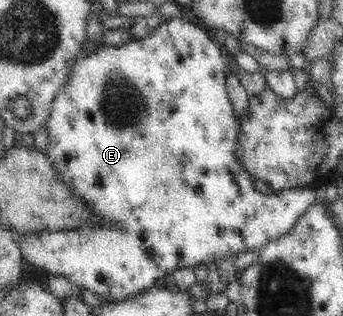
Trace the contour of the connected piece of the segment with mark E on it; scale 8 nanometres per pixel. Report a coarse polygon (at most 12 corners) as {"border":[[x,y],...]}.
{"border":[[213,34],[79,58],[44,152],[122,227],[19,235],[122,300],[291,231]]}

